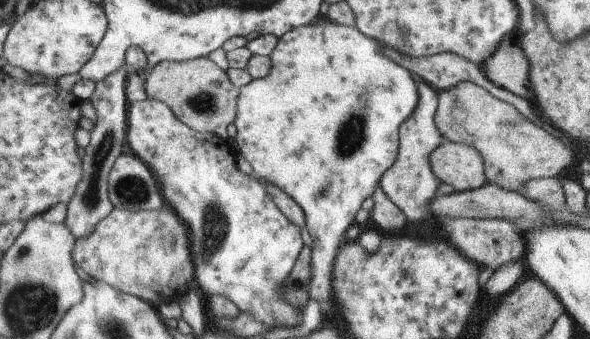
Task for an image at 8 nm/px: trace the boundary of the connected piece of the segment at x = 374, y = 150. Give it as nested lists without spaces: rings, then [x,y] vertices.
[[[321,17],[311,25],[289,30],[279,38],[278,46],[271,54],[274,68],[266,78],[254,79],[250,84],[241,88],[241,96],[238,97],[237,117],[234,122],[237,127],[236,146],[245,160],[253,168],[255,176],[270,181],[273,185],[282,188],[303,209],[307,220],[307,230],[313,241],[313,259],[311,264],[312,278],[309,292],[310,300],[318,301],[323,310],[327,302],[332,301],[333,296],[333,266],[337,258],[338,249],[346,240],[346,232],[356,224],[356,214],[362,210],[362,204],[366,198],[370,198],[381,186],[382,177],[386,171],[396,164],[400,156],[400,128],[420,104],[420,88],[418,81],[412,78],[409,70],[400,63],[392,60],[385,54],[384,44],[376,39],[366,36],[357,26],[343,25],[332,21],[330,18]]]

